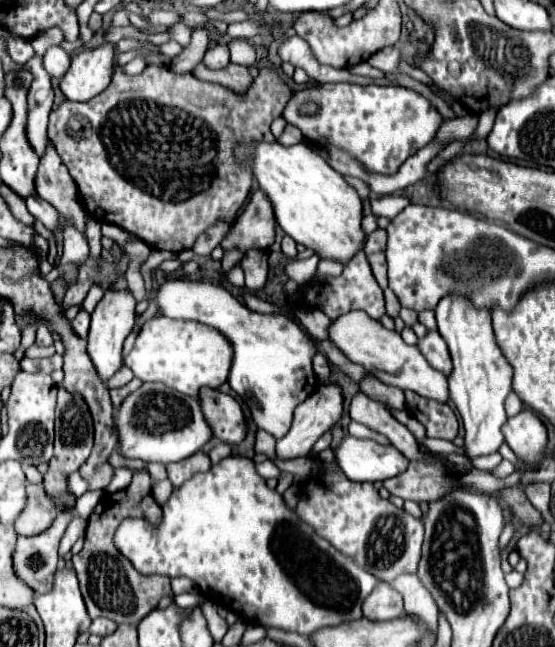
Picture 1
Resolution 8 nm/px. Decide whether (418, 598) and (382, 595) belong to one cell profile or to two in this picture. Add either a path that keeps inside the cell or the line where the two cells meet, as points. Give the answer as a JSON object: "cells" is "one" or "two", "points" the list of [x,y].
{"cells":"two","points":[[388,583],[388,585],[393,590],[396,590],[403,597],[404,609],[406,610],[406,613]]}

